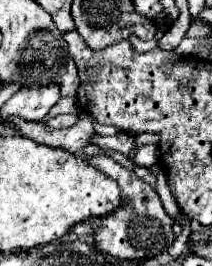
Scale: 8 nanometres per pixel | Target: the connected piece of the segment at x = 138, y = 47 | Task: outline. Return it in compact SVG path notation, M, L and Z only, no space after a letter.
M131 35L128 38L128 41L131 43L133 49L137 53L148 52L148 51L154 49L155 47L157 47L157 41L155 39L152 39L149 41L143 41L143 40L139 39L138 37L136 37L135 35Z

